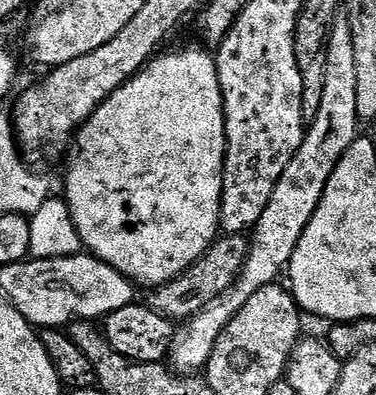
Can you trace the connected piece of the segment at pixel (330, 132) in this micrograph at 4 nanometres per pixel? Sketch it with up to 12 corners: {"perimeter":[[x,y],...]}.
{"perimeter":[[348,20],[325,44],[323,97],[251,230],[241,274],[174,332],[204,370],[259,287],[286,272],[359,136]]}

